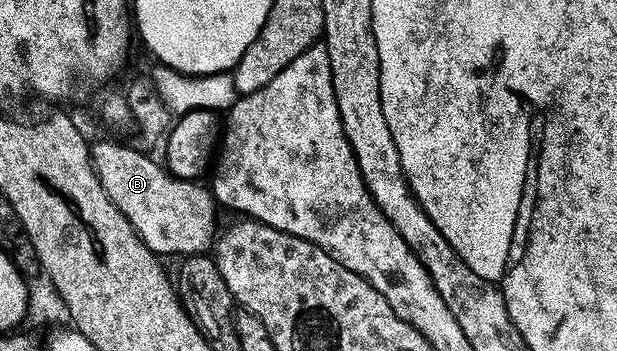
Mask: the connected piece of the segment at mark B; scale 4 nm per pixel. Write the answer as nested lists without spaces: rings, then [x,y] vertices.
[[[99,142],[91,146],[91,162],[101,180],[101,188],[105,188],[109,200],[121,208],[125,220],[133,224],[154,254],[190,256],[210,251],[217,238],[217,203],[210,189],[195,180],[175,179],[166,165],[159,163],[158,166],[151,156],[131,144]]]

